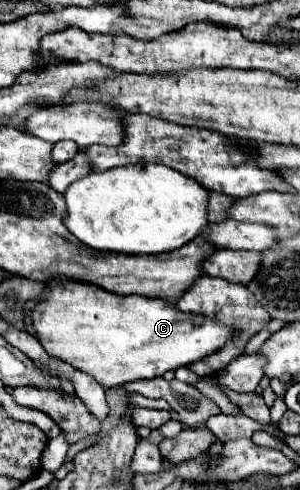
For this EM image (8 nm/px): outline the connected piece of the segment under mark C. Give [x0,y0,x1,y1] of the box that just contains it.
[26,278,238,388]

